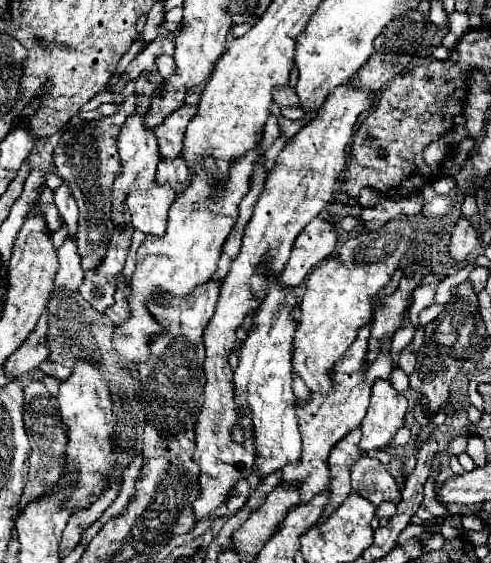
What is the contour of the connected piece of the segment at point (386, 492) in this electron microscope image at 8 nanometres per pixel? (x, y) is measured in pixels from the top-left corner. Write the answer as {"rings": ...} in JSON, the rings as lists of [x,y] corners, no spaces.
{"rings":[[[363,455],[351,466],[351,490],[365,496],[375,506],[383,502],[401,502],[401,490],[395,478],[375,457]]]}

